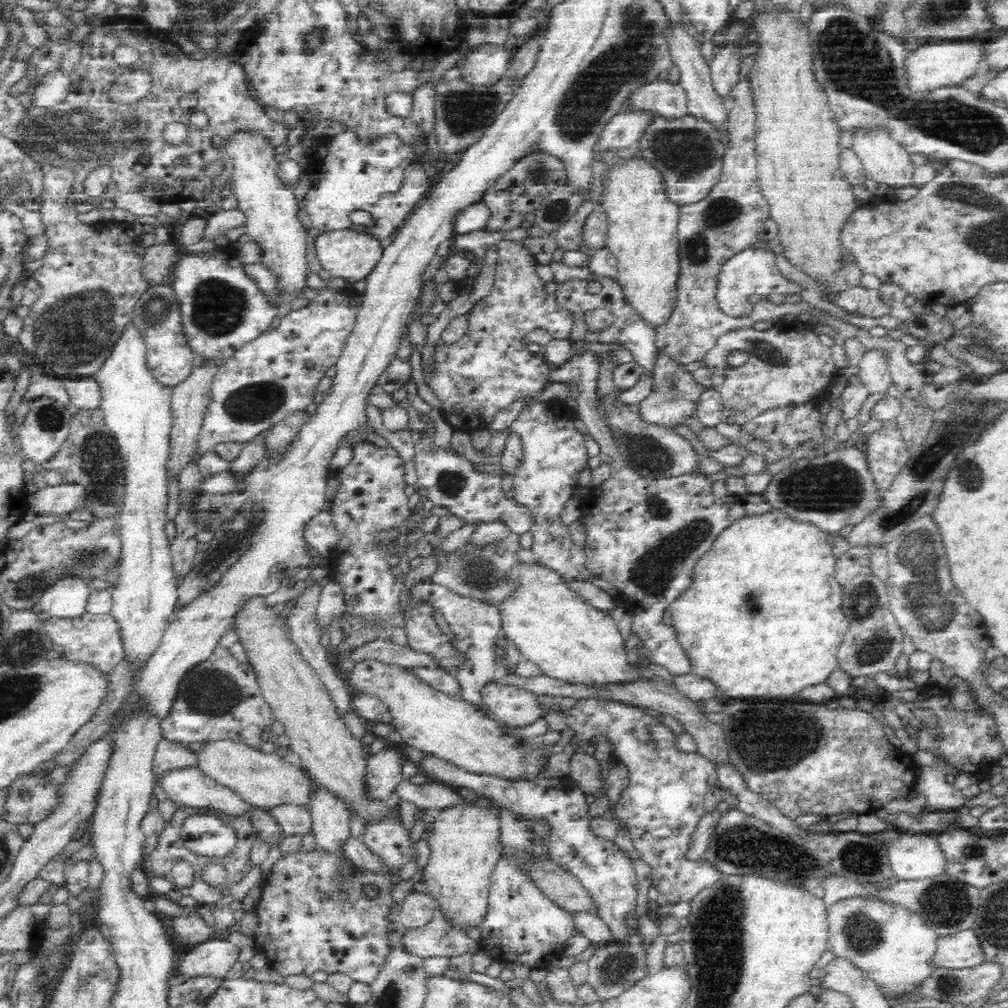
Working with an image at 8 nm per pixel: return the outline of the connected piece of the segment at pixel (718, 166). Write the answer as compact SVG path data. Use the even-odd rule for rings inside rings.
M690 114L676 120L656 116L637 141L637 146L643 156L663 173L670 199L679 205L694 204L707 198L720 180L726 146L724 131L726 128L722 128L722 123Z

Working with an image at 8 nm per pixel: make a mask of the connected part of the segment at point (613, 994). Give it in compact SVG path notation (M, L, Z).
M637 935L634 936L634 942L630 946L617 941L610 946L595 948L593 954L585 961L588 970L588 987L596 993L602 1002L618 998L634 986L640 978L647 975L644 962L646 962L646 950Z

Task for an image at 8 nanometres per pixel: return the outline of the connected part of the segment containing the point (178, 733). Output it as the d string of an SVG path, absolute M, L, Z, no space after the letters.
M216 646L211 656L190 666L173 688L166 714L161 716L161 733L183 744L232 738L244 744L258 744L264 728L276 722L257 685L254 671L240 662L224 646Z

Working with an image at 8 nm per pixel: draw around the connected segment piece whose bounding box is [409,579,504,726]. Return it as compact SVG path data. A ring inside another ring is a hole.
M424 580L413 586L409 590L410 597L416 596L416 601L424 598L439 609L450 630L450 647L465 660L454 669L454 675L462 685L462 694L460 697L469 702L478 712L492 719L498 726L504 724L500 717L496 716L484 703L480 694L480 687L489 680L494 679L494 671L498 668L498 638L500 637L500 615L497 608L491 604L483 602L480 598L474 598L466 595L459 595L452 589L438 585L430 580Z

